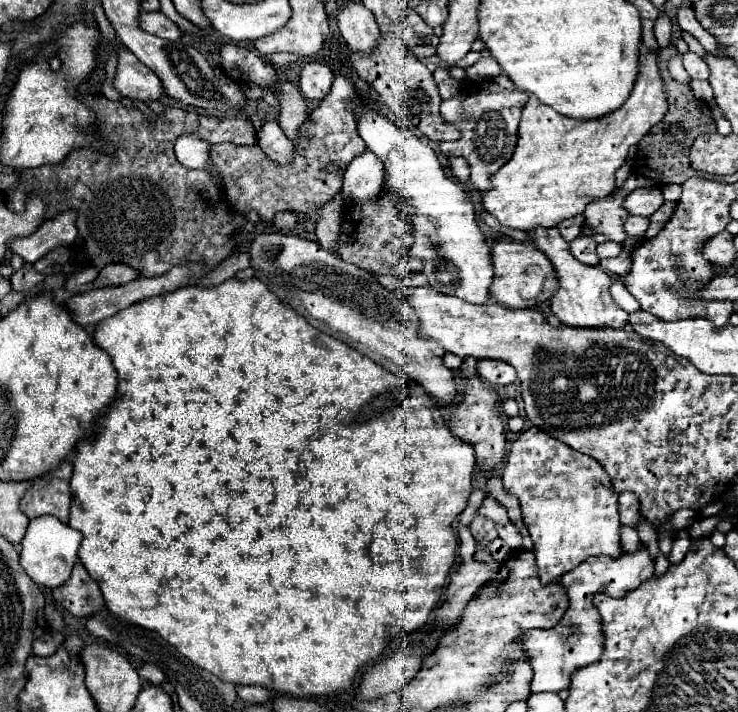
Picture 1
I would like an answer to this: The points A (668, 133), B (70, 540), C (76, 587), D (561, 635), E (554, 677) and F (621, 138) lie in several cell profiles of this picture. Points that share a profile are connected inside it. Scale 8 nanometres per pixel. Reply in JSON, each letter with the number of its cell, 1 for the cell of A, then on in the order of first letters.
{"A":1,"B":2,"C":3,"D":4,"E":4,"F":5}

